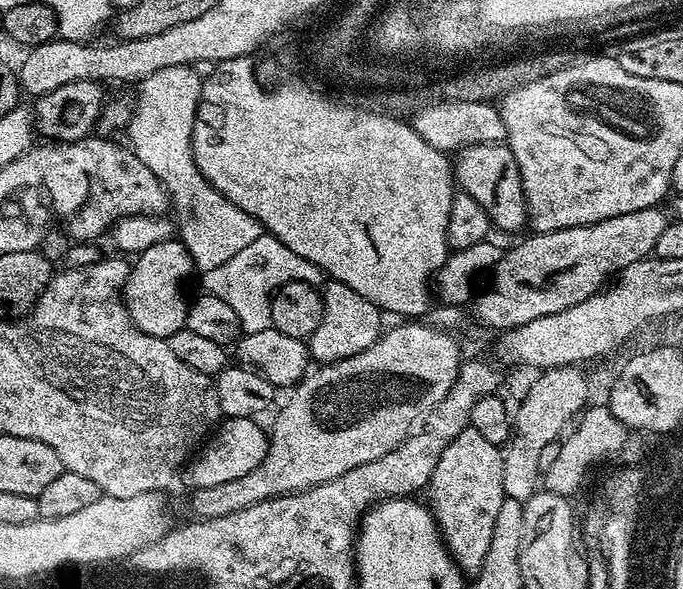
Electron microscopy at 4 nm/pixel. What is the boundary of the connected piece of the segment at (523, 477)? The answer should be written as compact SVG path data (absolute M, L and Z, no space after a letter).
M569 366L541 371L537 375L540 377L529 386L528 397L521 402L520 409L515 410L514 431L503 449L502 486L507 499L526 501L535 492L541 491L542 473L538 458L542 455L542 449L557 440L589 403L588 384L580 370L579 367Z

